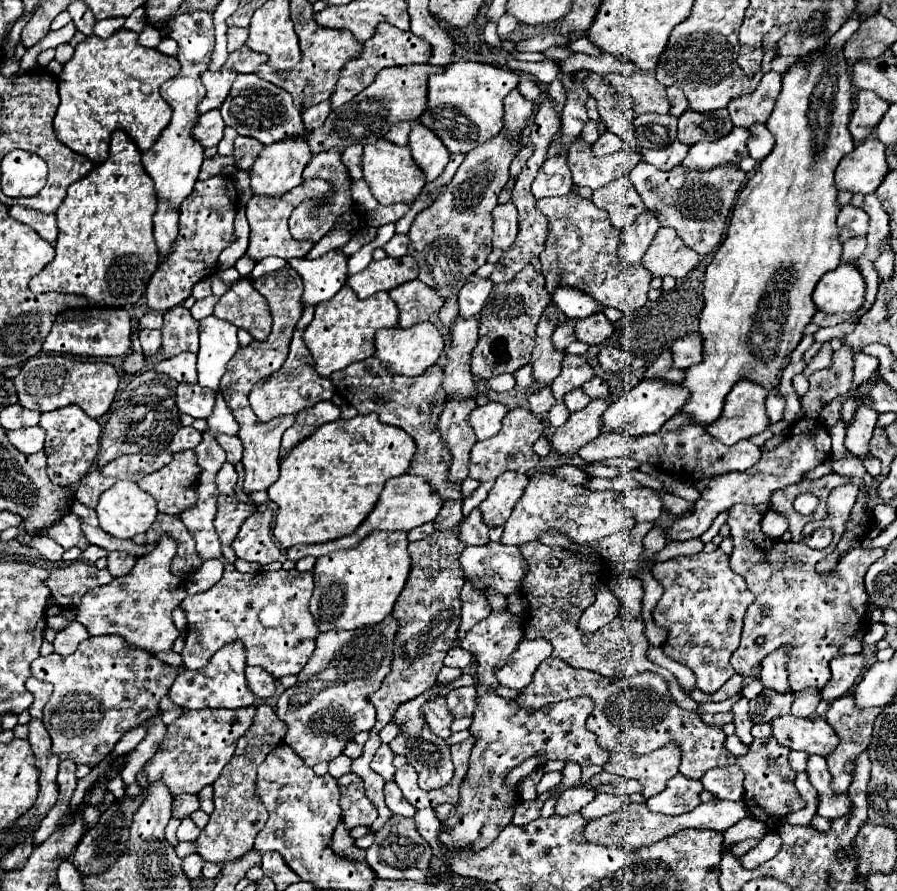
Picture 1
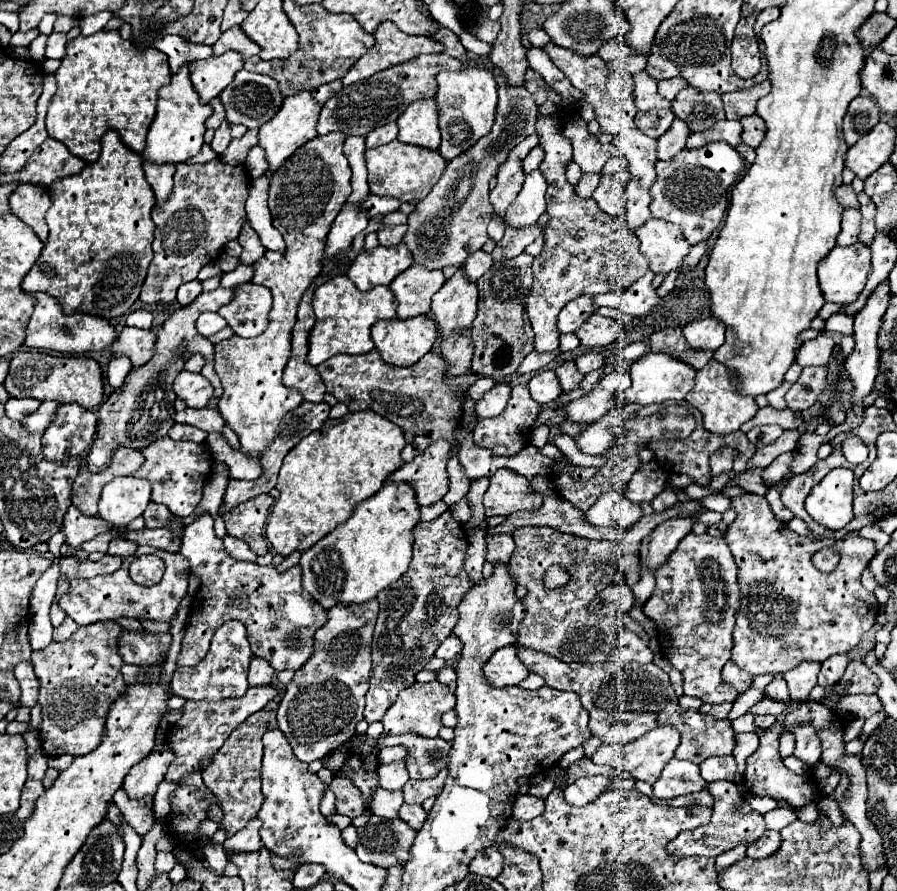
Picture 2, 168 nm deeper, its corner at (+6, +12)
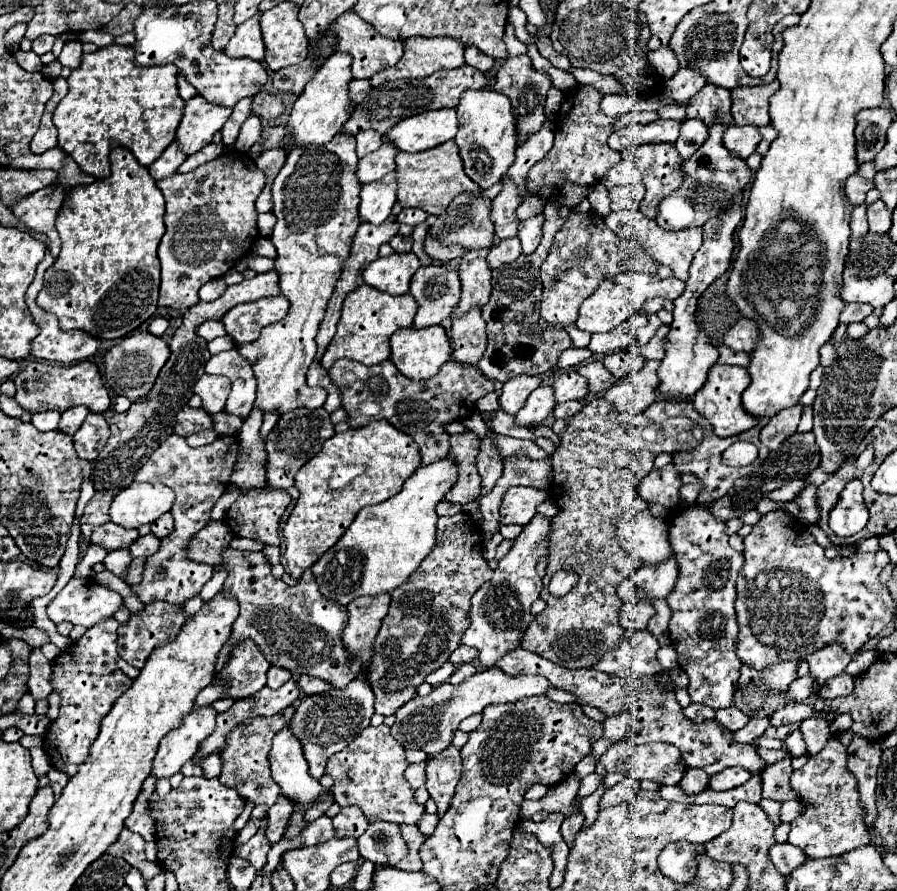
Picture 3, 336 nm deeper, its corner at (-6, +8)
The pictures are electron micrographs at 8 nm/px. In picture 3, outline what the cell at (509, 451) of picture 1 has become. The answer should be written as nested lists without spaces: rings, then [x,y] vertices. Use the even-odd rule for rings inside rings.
[[[539,386],[537,390],[531,392],[527,398],[525,406],[515,414],[515,424],[517,426],[539,426],[555,408],[555,398],[553,398],[553,388],[549,386]]]

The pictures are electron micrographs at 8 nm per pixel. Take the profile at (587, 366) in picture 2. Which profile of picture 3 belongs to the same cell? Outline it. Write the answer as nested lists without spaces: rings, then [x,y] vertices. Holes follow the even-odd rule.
[[[635,348],[635,352],[625,350],[625,352],[607,354],[607,356],[603,356],[601,362],[603,362],[603,366],[605,366],[615,378],[623,378],[623,376],[629,374],[629,372],[639,370],[639,368],[643,366],[645,358],[643,358],[643,356],[637,352],[637,348]]]

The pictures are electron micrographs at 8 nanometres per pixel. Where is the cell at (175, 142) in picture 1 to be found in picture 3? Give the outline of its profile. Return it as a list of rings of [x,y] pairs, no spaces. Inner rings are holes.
[[[193,96],[185,102],[183,118],[177,126],[175,142],[183,154],[195,154],[211,144],[213,134],[221,130],[221,126],[231,116],[231,110],[223,110],[221,106],[213,106],[205,102],[201,96]]]

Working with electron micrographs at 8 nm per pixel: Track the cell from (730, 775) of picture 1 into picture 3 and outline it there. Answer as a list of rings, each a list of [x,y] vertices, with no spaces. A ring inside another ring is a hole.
[[[725,768],[719,774],[711,776],[711,788],[713,790],[729,790],[729,788],[737,788],[741,784],[745,784],[751,778],[751,774],[745,768]]]

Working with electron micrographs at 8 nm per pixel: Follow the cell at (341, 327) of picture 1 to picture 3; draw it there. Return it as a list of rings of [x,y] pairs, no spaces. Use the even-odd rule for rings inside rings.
[[[363,284],[361,288],[349,292],[347,298],[343,300],[343,306],[341,306],[337,334],[331,340],[331,344],[327,346],[327,350],[321,358],[321,366],[325,370],[329,370],[341,358],[357,360],[365,366],[373,366],[373,364],[387,360],[391,354],[389,352],[391,334],[399,328],[409,328],[413,324],[415,312],[417,312],[417,304],[415,304],[415,298],[411,298],[409,294],[391,296],[391,294],[371,288],[369,284]]]

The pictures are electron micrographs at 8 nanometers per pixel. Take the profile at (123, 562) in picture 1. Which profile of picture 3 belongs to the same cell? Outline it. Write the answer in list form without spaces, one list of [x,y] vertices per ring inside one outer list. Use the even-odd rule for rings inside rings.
[[[147,534],[147,536],[137,538],[137,542],[133,542],[133,546],[129,546],[129,552],[133,558],[151,556],[159,550],[159,544],[161,544],[161,540],[155,534]]]

